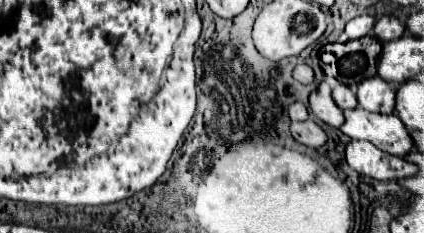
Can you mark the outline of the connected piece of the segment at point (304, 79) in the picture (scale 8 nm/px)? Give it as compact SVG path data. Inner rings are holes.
M307 64L297 65L293 70L293 78L305 85L309 85L315 79L312 68Z

